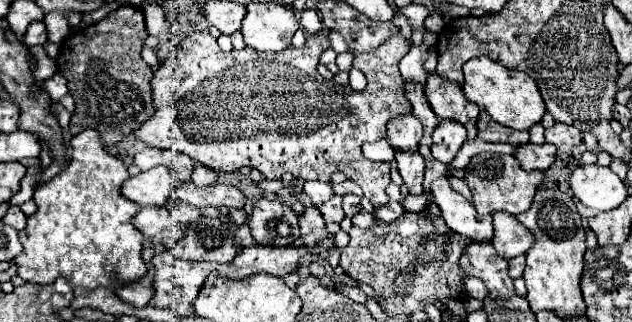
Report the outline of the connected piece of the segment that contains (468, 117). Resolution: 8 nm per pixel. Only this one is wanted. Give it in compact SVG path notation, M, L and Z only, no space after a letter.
M432 73L426 79L426 99L438 119L454 119L462 123L466 127L468 141L476 137L476 121L480 109L464 97L458 83L444 81Z

